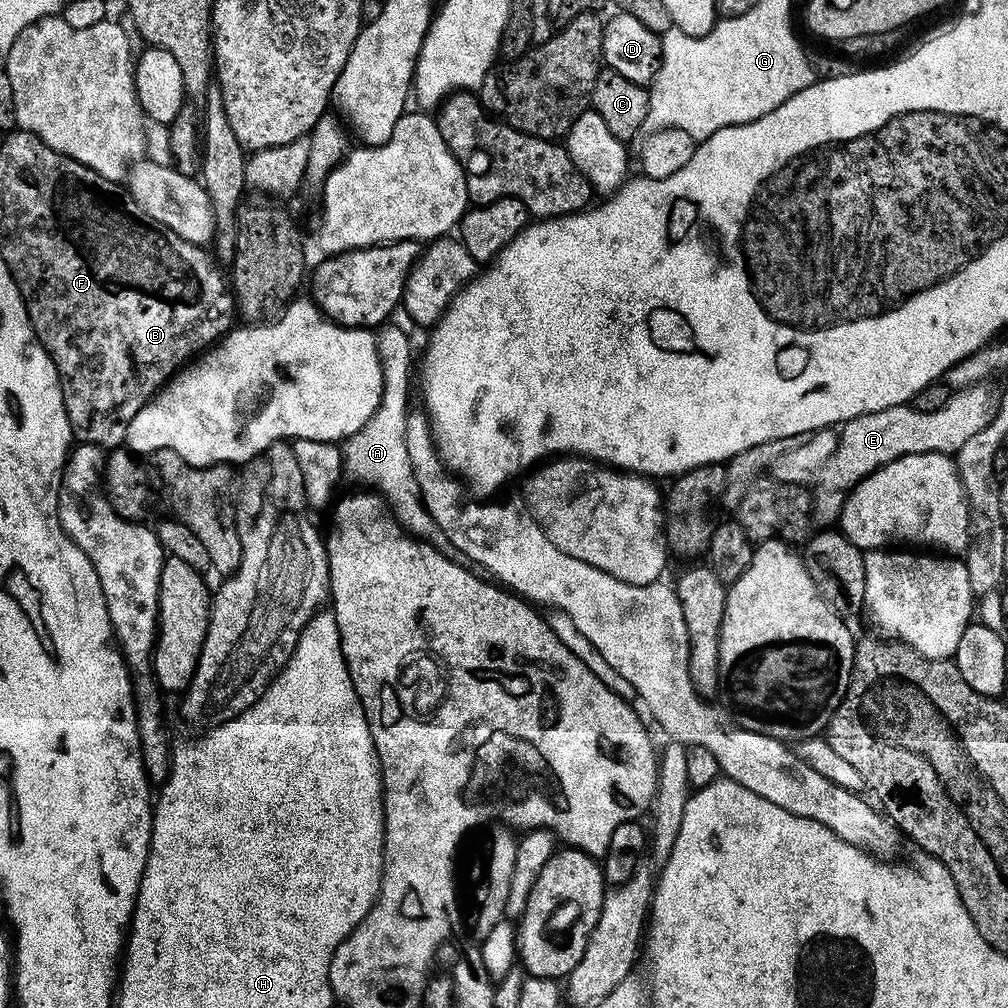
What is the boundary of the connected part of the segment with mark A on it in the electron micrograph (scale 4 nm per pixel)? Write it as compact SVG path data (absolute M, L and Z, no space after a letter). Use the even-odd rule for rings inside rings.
M385 322L375 329L374 332L378 354L380 355L380 365L382 366L384 389L382 390L382 398L378 402L378 410L374 410L370 422L366 422L366 426L362 426L362 430L358 434L343 441L344 468L348 472L353 472L364 483L361 485L371 486L377 493L383 494L401 525L413 537L428 538L431 537L428 535L434 532L432 513L424 505L424 498L420 495L420 487L414 478L412 467L410 466L410 454L406 454L406 418L410 411L410 405L408 405L408 382L410 380L410 364L412 362L413 365L414 362L414 356L412 360L412 340L398 325L392 323Z

